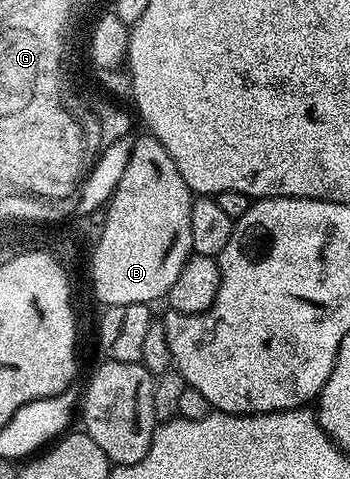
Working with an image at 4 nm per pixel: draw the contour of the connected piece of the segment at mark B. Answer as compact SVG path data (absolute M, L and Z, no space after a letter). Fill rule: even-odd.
M141 135L135 137L133 143L133 151L129 155L129 164L125 166L125 175L121 175L121 183L117 183L115 193L111 196L110 201L105 206L107 218L105 219L105 227L101 233L98 242L93 245L95 254L91 257L91 285L95 288L95 297L99 301L103 301L104 306L108 305L124 305L125 303L155 303L155 300L166 298L169 287L173 287L173 282L177 280L177 274L181 272L181 267L185 263L185 259L191 256L191 236L189 235L189 211L191 210L191 202L193 194L191 188L185 183L185 179L181 179L181 171L177 171L177 163L173 163L173 155L169 155L169 151L165 151L165 147L155 137L150 135Z

